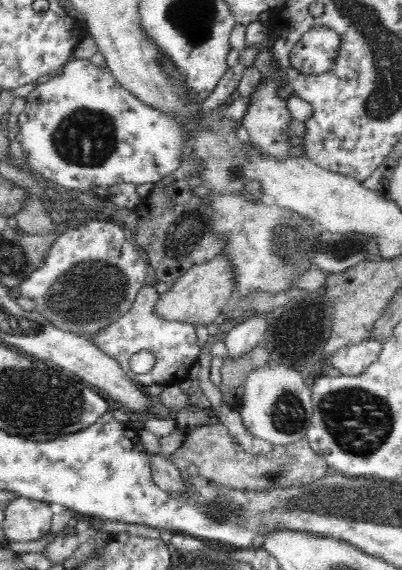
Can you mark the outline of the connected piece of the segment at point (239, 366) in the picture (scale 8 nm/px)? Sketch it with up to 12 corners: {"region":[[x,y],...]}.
{"region":[[262,343],[237,360],[225,358],[224,403],[240,409],[244,385],[270,364]]}

